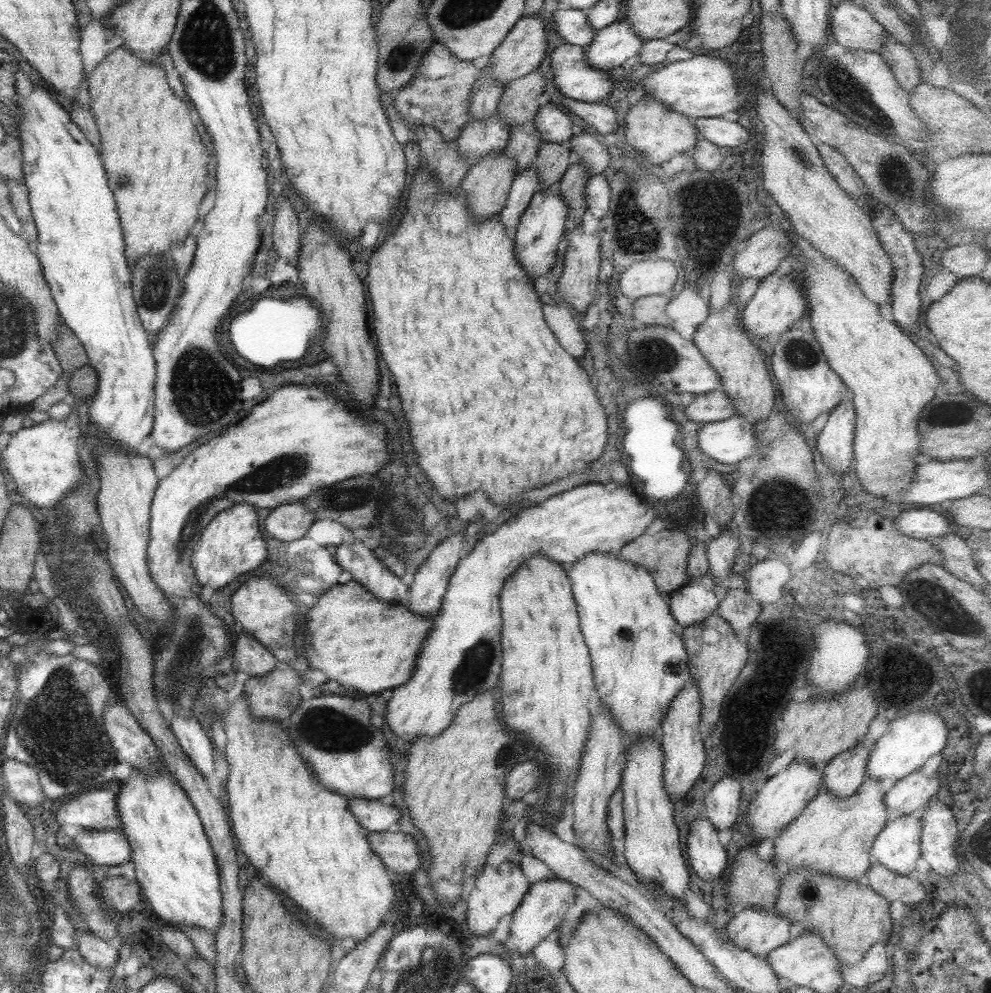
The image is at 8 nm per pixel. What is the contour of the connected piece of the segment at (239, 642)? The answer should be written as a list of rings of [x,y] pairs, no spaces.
[[[242,631],[236,634],[231,648],[234,673],[242,672],[250,677],[261,677],[275,668],[275,657],[252,636]]]

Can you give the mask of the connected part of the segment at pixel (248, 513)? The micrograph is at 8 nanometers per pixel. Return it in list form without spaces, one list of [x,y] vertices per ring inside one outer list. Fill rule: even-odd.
[[[246,502],[232,505],[221,510],[201,531],[198,542],[193,545],[190,567],[198,586],[209,586],[219,590],[237,576],[259,568],[265,560],[265,542],[259,533],[257,515],[252,506]]]

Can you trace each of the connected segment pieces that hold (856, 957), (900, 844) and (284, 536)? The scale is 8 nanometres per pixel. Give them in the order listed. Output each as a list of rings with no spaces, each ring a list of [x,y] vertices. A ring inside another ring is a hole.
[[[798,868],[780,882],[773,909],[799,932],[818,934],[842,969],[857,964],[874,944],[887,942],[891,930],[889,905],[864,880],[841,880]]]
[[[917,813],[887,820],[870,846],[870,856],[874,862],[882,864],[895,874],[910,876],[910,872],[915,868],[915,860],[920,857],[919,838],[921,838],[920,819]]]
[[[296,501],[273,508],[264,520],[263,528],[271,538],[291,542],[301,538],[313,521],[312,512]]]

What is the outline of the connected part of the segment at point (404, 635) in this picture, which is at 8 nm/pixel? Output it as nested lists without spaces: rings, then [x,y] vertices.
[[[352,580],[345,584],[333,585],[312,601],[311,607],[306,610],[301,629],[304,652],[299,660],[300,667],[308,665],[312,670],[322,672],[327,681],[337,682],[341,688],[353,688],[363,694],[391,690],[411,678],[419,647],[431,628],[432,618],[415,616],[408,606],[377,600]]]

